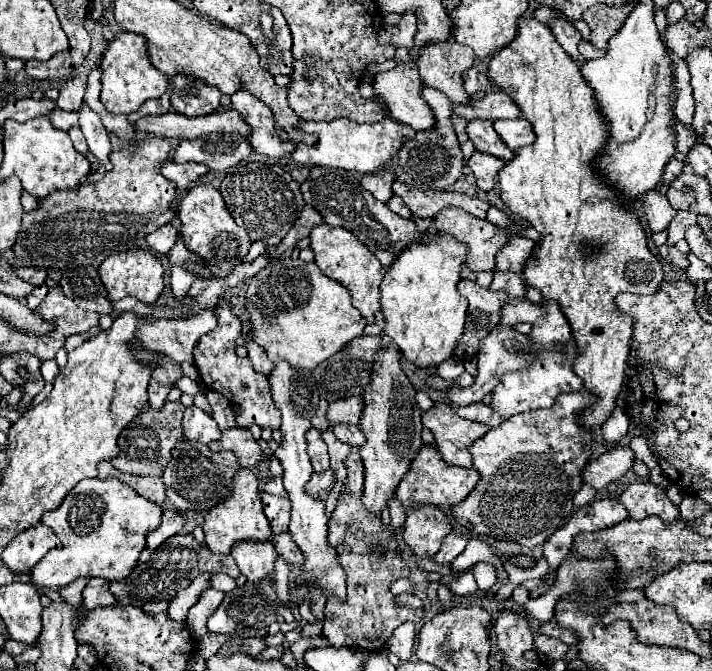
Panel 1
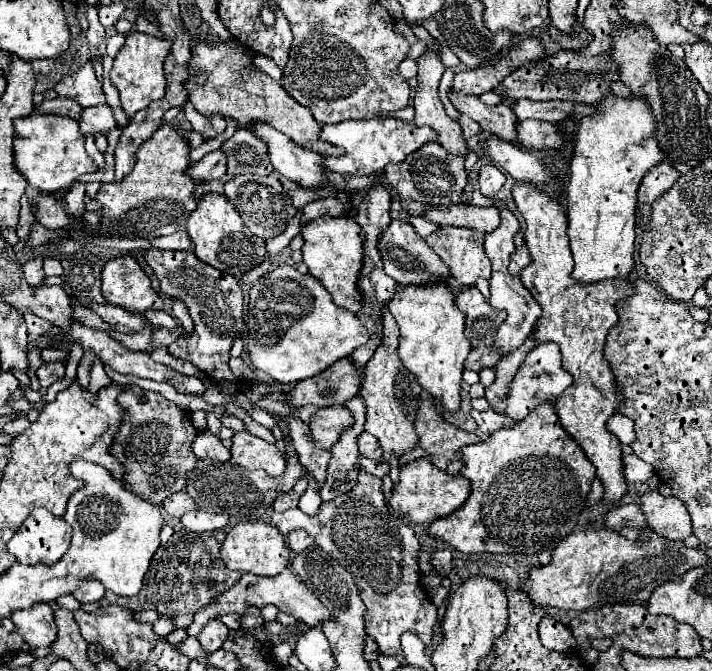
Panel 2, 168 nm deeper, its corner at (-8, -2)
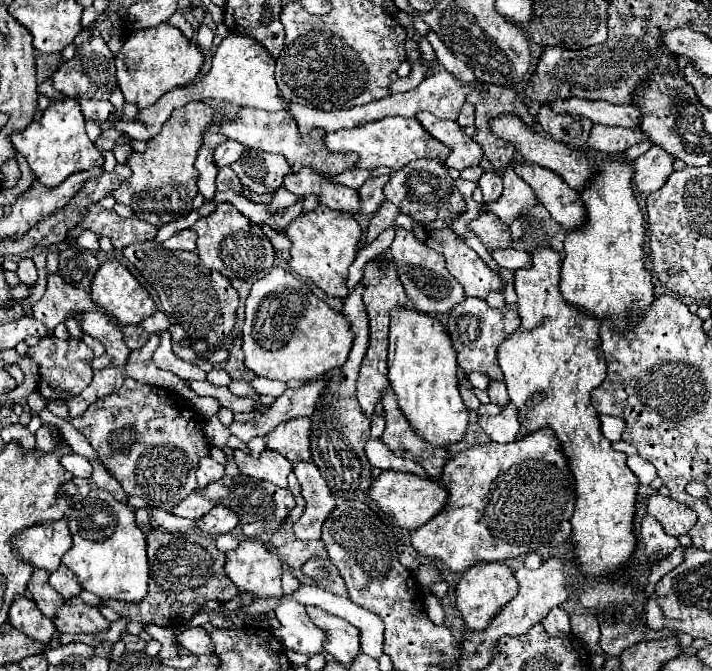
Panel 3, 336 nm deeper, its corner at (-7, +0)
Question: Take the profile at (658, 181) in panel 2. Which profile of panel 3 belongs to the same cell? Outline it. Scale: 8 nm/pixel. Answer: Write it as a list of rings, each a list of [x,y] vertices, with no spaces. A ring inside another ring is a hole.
[[[653,145],[633,163],[637,189],[661,189],[673,173],[673,161],[673,155],[669,155],[663,147]]]

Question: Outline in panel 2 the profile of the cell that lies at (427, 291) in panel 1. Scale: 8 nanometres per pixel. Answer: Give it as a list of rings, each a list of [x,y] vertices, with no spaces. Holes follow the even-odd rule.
[[[434,281],[422,287],[398,287],[388,309],[400,327],[402,339],[398,355],[404,367],[418,377],[418,383],[424,391],[442,401],[446,411],[458,411],[464,361],[472,345],[464,335],[466,315],[458,311],[454,293],[448,283]]]

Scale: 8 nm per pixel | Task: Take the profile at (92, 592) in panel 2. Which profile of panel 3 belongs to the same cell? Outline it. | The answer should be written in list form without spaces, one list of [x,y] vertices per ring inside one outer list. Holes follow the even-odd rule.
[[[61,563],[57,571],[51,573],[49,577],[49,585],[63,597],[73,597],[73,595],[79,595],[81,593],[81,587],[77,585],[77,579],[75,575]]]

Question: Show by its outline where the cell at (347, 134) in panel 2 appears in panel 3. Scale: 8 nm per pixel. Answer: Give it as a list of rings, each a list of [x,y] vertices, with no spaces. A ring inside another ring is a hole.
[[[385,117],[379,121],[373,121],[369,125],[357,127],[357,129],[341,129],[325,135],[325,147],[333,153],[347,153],[353,151],[359,155],[359,169],[375,169],[375,167],[391,167],[401,169],[413,159],[439,159],[441,165],[445,165],[445,159],[449,157],[449,147],[431,137],[425,127],[415,119],[407,117]]]

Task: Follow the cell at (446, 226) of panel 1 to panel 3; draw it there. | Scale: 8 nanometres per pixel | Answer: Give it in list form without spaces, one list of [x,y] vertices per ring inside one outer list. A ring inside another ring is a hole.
[[[451,229],[433,231],[425,243],[445,257],[449,273],[463,285],[469,297],[485,299],[491,291],[503,291],[501,277],[495,275]]]

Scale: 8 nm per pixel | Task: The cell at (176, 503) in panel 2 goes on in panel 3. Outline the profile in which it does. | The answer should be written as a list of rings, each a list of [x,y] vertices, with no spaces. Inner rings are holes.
[[[191,493],[189,497],[185,497],[175,509],[173,513],[179,517],[187,517],[187,519],[201,519],[203,515],[207,515],[217,503],[205,499],[201,493]]]

